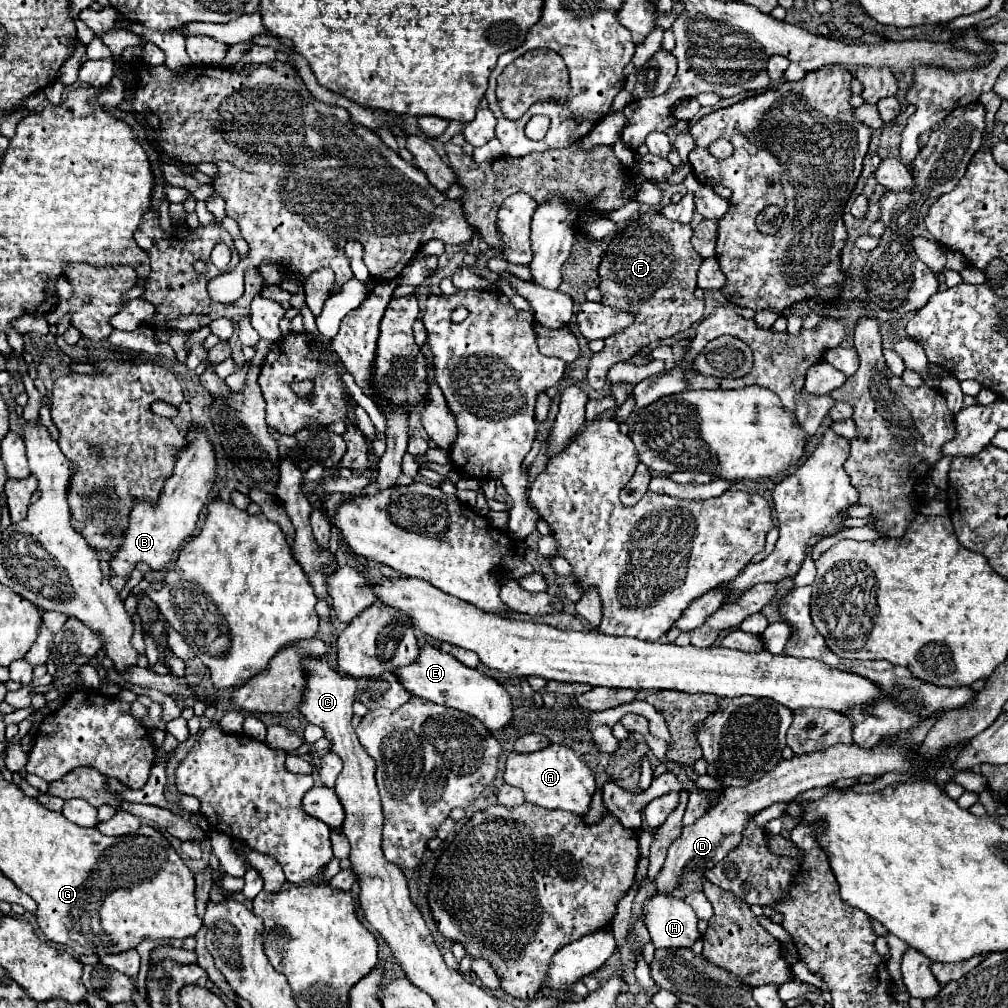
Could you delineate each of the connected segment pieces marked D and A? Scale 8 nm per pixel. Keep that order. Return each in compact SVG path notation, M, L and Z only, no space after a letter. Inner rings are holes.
M834 745L822 753L798 755L798 757L780 761L762 779L746 787L728 787L722 793L722 801L718 805L706 811L706 815L700 817L690 827L684 827L680 837L672 841L668 855L666 855L666 863L654 879L656 883L654 895L670 895L682 883L696 883L704 879L704 873L712 869L726 855L726 851L738 845L738 839L742 837L742 827L746 827L746 819L750 819L750 815L756 815L758 811L770 807L772 803L792 801L798 793L806 789L832 785L836 779L842 779L842 777L860 777L860 775L880 777L890 771L910 769L912 753L914 749L896 749L896 747L886 747L886 745L876 745L872 749L862 749L858 745Z
M548 745L546 749L534 755L518 755L510 753L506 759L504 781L508 785L520 787L524 791L526 801L544 807L544 809L562 809L576 815L586 815L592 795L598 791L594 773L588 765L584 765L576 753L564 745Z

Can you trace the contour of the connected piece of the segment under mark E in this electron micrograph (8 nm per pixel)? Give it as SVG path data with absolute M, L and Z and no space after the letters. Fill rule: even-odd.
M430 645L420 649L420 655L414 663L410 663L404 669L396 671L398 679L404 683L404 687L422 699L428 699L438 705L446 705L458 711L464 711L472 717L476 717L490 733L502 731L512 725L512 697L506 691L504 685L500 685L496 679L484 675L478 669L466 669L458 659L454 659L450 653L442 653Z

